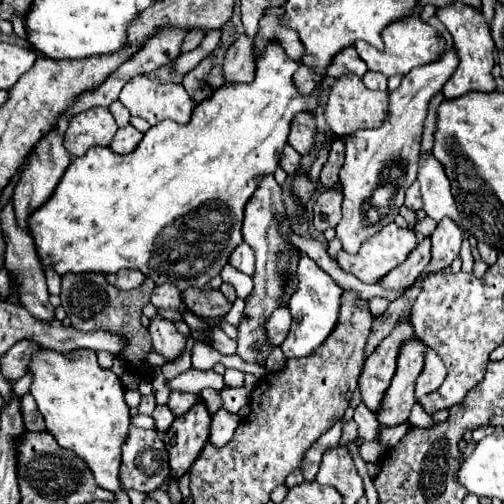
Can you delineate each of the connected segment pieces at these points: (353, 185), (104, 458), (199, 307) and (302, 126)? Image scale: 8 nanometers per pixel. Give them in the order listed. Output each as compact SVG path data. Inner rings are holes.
M455 48L447 50L439 60L435 60L429 66L419 66L415 72L411 70L407 76L403 76L401 86L395 92L389 92L389 118L381 128L373 130L359 130L351 134L345 142L345 162L339 172L339 182L343 190L343 220L335 228L337 238L343 244L343 250L347 254L355 254L361 248L361 242L375 236L382 229L381 223L370 226L363 224L365 218L365 204L369 202L375 188L383 184L381 174L383 170L391 168L399 162L399 168L403 170L403 178L399 178L399 187L393 196L393 206L398 209L404 204L405 192L417 178L417 160L419 160L419 146L421 146L423 122L427 116L427 106L431 98L441 92L443 84L453 76L455 66L459 66L459 56ZM403 160L403 162L401 162Z
M39 350L29 370L33 372L31 394L59 446L71 448L93 472L95 482L109 490L123 490L119 468L121 448L131 428L131 414L125 402L121 378L113 370L101 368L93 350L73 350L61 354L55 350Z
M187 288L183 292L183 302L189 310L203 318L223 318L231 310L231 302L215 288Z
M311 112L297 114L291 124L291 134L289 134L289 144L301 154L309 154L315 148L317 142L317 126L315 126L315 116Z

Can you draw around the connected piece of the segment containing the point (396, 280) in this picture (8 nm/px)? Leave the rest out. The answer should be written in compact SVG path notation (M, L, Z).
M423 238L401 266L393 268L383 280L379 280L379 286L385 290L401 292L403 288L409 288L415 282L415 278L425 270L429 262L431 262L431 242L429 238Z

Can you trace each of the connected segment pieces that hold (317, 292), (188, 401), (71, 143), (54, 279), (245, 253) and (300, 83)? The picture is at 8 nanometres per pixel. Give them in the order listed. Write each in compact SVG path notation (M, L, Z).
M301 254L301 258L299 258L297 276L299 276L299 284L289 300L289 310L293 314L293 326L291 326L291 332L287 334L285 342L281 344L281 350L287 358L309 356L315 348L319 348L319 344L323 344L323 340L335 328L337 314L339 314L339 302L341 302L341 294L343 294L343 290L335 284L335 280L327 272L323 272L315 264L315 260L311 260L307 254Z
M173 390L173 392L169 394L167 406L171 408L171 412L173 412L175 416L181 416L181 414L185 414L185 412L191 408L191 404L195 404L197 400L199 400L197 394L187 394L187 392L177 392L177 390Z
M91 108L73 116L65 132L65 148L73 158L83 156L91 146L109 146L117 124L107 108Z
M45 268L45 276L47 276L49 292L51 294L59 294L59 290L61 290L61 276L53 268Z
M243 242L243 244L239 244L239 246L235 248L235 252L231 254L229 264L235 266L237 270L245 272L245 274L253 274L253 270L255 270L255 254L253 254L253 250Z
M301 66L297 72L295 72L295 84L299 88L299 92L311 92L317 84L319 84L319 76L315 72L311 72L309 68Z

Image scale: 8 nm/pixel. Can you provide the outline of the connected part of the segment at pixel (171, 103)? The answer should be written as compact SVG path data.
M147 76L131 78L123 86L119 100L129 108L131 116L145 118L151 126L165 118L185 124L193 112L193 100L183 84L155 84Z

